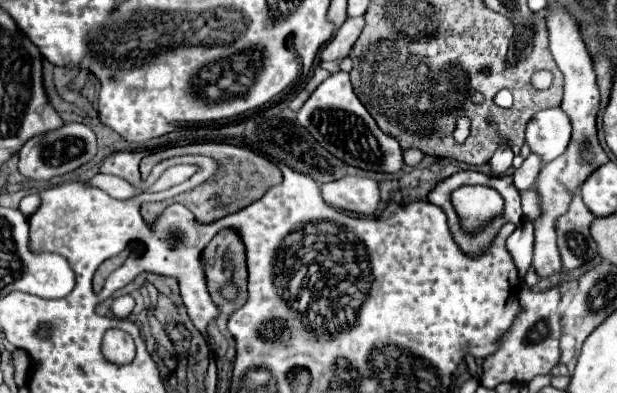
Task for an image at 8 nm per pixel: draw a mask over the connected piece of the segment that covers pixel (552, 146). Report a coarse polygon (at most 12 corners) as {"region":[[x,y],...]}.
{"region":[[545,108],[527,124],[525,140],[543,162],[571,140],[569,116]]}

